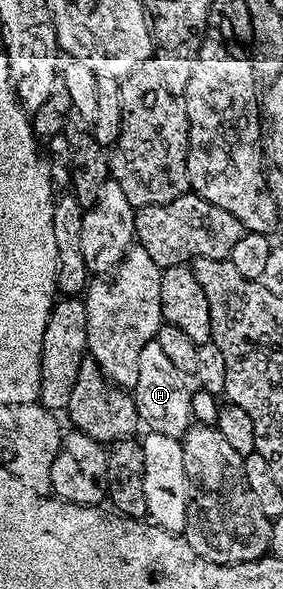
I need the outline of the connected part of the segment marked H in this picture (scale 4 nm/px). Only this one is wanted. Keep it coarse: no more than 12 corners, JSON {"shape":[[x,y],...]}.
{"shape":[[155,339],[138,359],[136,410],[151,432],[193,424],[185,374]]}

